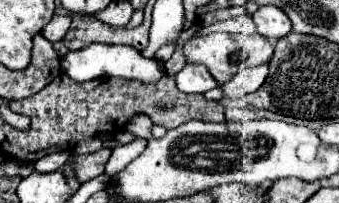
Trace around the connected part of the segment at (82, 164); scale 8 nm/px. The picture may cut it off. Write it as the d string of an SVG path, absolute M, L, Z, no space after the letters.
M104 147L100 151L96 151L96 153L90 153L90 155L78 155L76 167L74 167L78 181L84 183L84 181L90 181L90 179L102 175L110 155L112 155L110 147Z

